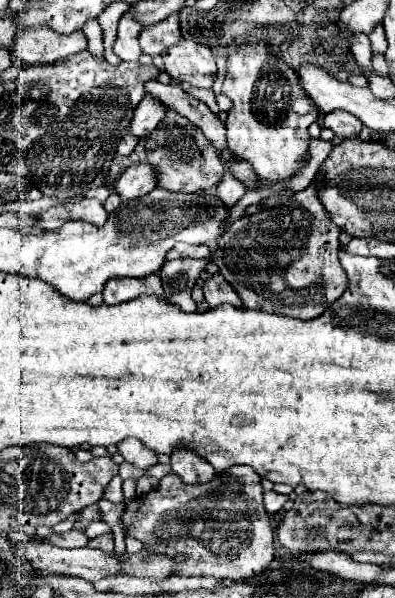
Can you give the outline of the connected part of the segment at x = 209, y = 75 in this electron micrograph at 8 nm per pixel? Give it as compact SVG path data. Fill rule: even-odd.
M181 40L163 52L165 70L171 78L197 88L211 88L217 78L217 64L209 46Z

